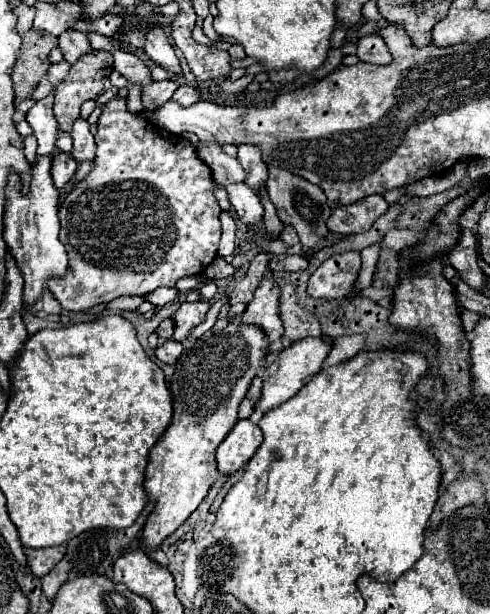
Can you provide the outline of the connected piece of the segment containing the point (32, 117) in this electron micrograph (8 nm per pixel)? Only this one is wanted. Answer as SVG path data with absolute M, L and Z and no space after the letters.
M50 92L44 100L36 102L28 112L26 112L26 120L34 130L34 136L38 140L38 154L48 154L54 156L58 152L56 148L56 118L52 114L52 100L54 94Z

